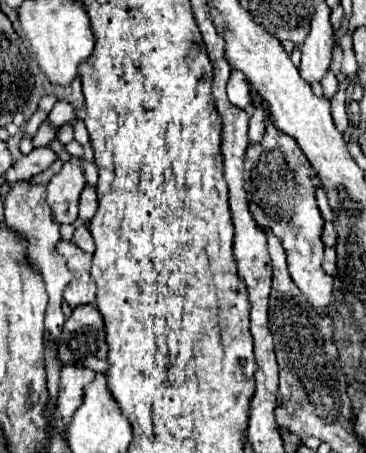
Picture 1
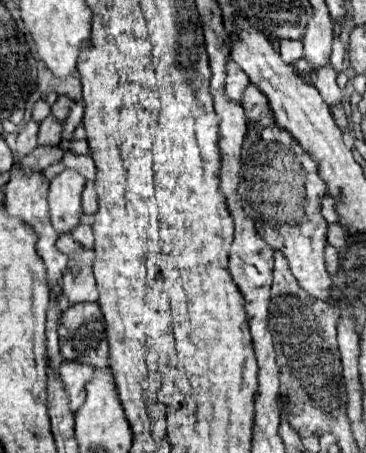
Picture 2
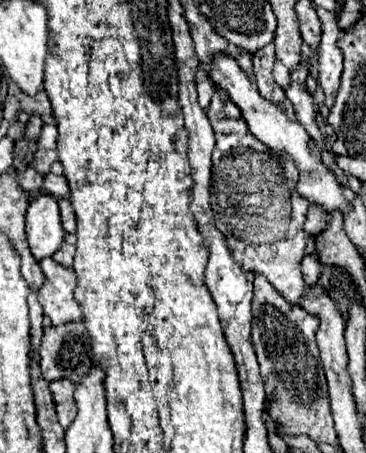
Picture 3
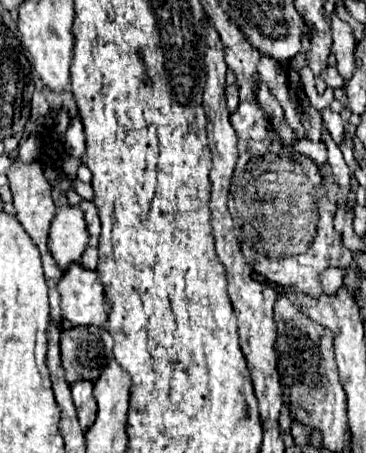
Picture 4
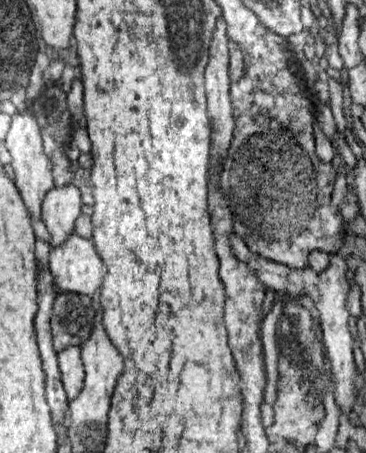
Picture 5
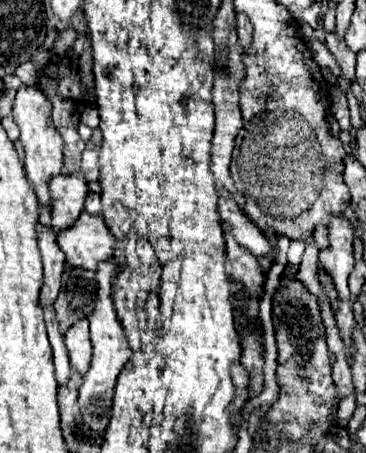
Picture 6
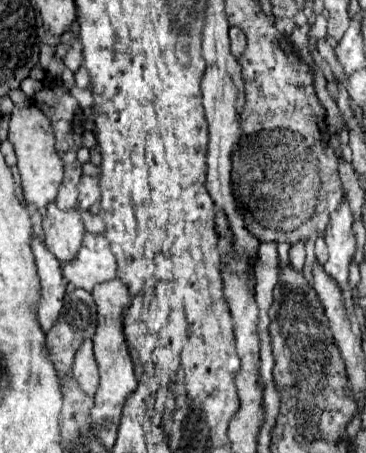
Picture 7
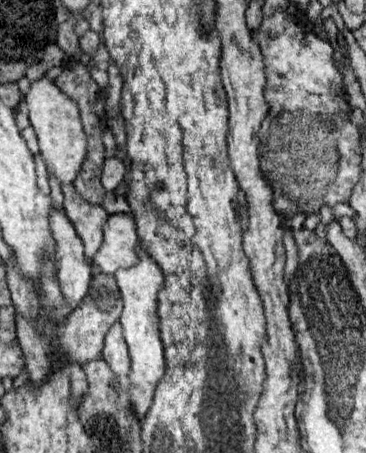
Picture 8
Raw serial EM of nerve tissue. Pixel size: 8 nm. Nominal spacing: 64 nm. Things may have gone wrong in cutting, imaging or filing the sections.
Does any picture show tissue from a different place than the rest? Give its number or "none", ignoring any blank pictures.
none

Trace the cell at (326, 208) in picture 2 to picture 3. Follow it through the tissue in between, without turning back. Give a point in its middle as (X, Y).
(317, 223)

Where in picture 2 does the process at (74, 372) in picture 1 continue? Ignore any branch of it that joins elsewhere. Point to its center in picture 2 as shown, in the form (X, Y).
(75, 375)

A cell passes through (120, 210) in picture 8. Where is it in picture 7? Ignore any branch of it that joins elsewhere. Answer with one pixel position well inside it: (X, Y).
(93, 224)

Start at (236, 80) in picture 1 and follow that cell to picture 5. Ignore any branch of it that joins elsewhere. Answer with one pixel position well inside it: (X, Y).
(237, 66)

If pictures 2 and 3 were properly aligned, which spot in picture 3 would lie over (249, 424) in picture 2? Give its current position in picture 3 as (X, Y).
(236, 438)

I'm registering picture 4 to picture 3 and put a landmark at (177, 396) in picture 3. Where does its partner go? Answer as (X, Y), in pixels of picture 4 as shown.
(195, 405)

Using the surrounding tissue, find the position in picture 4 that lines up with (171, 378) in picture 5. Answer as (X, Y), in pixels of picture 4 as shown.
(185, 403)

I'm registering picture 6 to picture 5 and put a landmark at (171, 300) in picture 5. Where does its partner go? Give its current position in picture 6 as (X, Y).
(178, 279)

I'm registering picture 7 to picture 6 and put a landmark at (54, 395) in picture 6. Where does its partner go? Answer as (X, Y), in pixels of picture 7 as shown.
(61, 420)

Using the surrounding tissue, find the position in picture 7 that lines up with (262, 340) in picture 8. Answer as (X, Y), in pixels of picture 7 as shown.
(234, 361)

